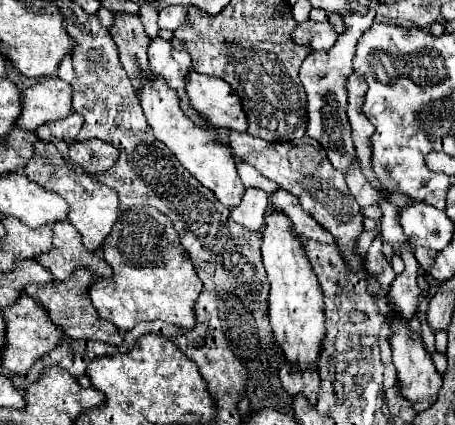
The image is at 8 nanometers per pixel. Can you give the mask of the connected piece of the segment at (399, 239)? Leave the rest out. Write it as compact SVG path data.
M380 201L378 203L384 217L380 221L380 235L384 239L384 243L390 243L392 247L394 245L402 245L406 243L406 237L402 233L402 227L398 225L398 213L396 213L396 205L388 203L388 201Z

